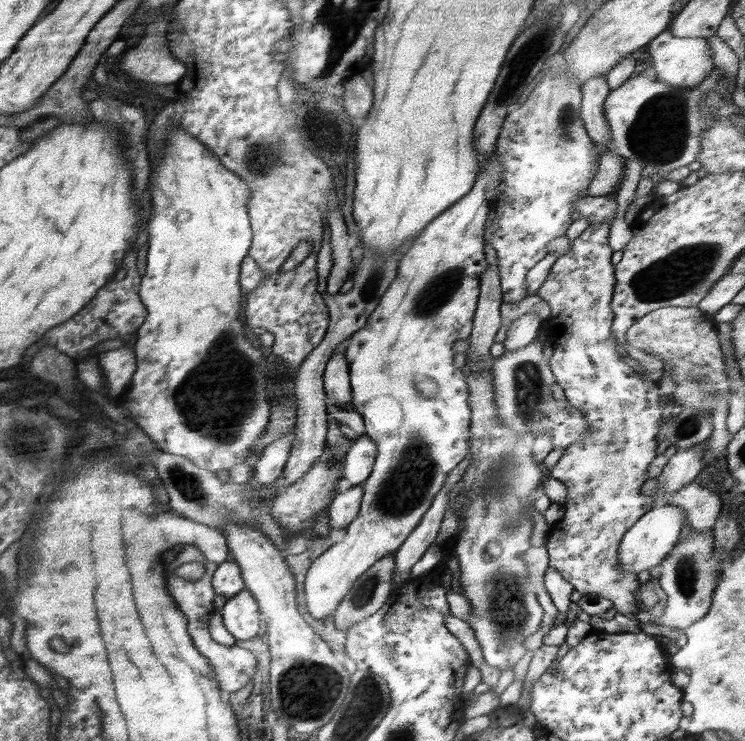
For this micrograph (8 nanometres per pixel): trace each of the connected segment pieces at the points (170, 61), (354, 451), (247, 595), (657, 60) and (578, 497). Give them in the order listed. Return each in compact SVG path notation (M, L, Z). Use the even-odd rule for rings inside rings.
M162 36L143 37L129 49L119 67L132 78L163 85L178 84L186 72L185 64L164 46Z
M366 435L357 436L343 460L342 478L336 482L337 493L363 484L373 470L377 445Z
M248 589L228 598L221 613L224 626L238 642L250 640L258 634L262 616L256 598Z
M670 30L662 31L648 43L652 60L652 71L661 82L666 82L675 88L695 88L704 77L712 71L714 61L708 37L678 38L672 36Z
M596 224L584 230L572 241L568 251L555 260L537 292L550 305L550 320L570 320L570 324L560 328L564 334L558 337L554 346L557 350L553 351L548 365L555 376L555 383L562 386L567 402L584 414L588 426L587 436L579 443L568 446L556 466L548 472L549 476L565 484L568 497L562 506L564 516L551 528L545 547L549 554L549 568L556 570L562 578L574 585L574 590L582 594L598 594L611 600L618 613L629 616L641 610L634 595L641 583L638 581L638 573L628 574L618 567L618 548L624 533L653 507L652 502L644 502L641 488L649 479L647 468L657 456L656 435L662 420L663 408L660 402L663 398L658 391L659 386L652 381L642 380L632 367L620 360L620 344L612 337L614 313L611 300L616 282L615 266L610 262L613 250L608 246L610 227L608 224Z

